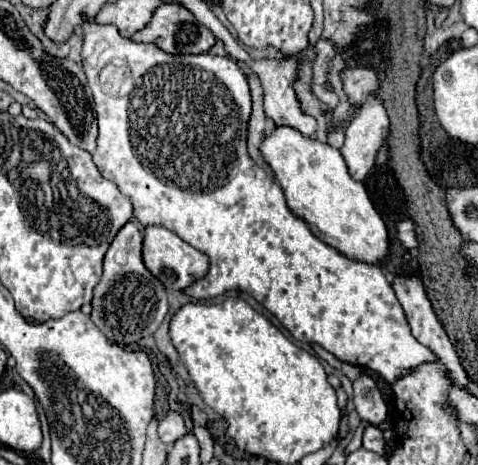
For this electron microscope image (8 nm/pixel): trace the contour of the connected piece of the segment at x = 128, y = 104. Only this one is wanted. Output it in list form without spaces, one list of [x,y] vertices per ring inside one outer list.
[[[83,17],[83,19],[85,21],[81,23],[81,27],[83,27],[81,59],[83,59],[83,71],[87,75],[89,87],[93,91],[93,101],[95,101],[95,111],[97,111],[97,121],[99,121],[99,139],[97,139],[97,149],[93,153],[93,161],[95,161],[97,169],[101,171],[101,175],[105,179],[109,179],[111,183],[115,183],[119,187],[119,191],[125,197],[131,199],[133,209],[135,209],[135,217],[143,223],[143,227],[161,225],[161,227],[177,233],[183,241],[187,241],[191,247],[203,251],[209,257],[209,261],[211,261],[209,273],[201,281],[195,281],[191,287],[187,287],[185,293],[189,293],[195,299],[207,299],[207,297],[217,297],[217,295],[221,295],[229,289],[245,291],[245,293],[253,295],[265,309],[269,309],[297,341],[317,343],[317,345],[325,347],[329,353],[333,353],[339,361],[371,369],[391,385],[395,383],[395,379],[401,379],[403,375],[407,375],[407,371],[411,371],[411,369],[415,369],[423,363],[435,361],[435,353],[431,349],[423,347],[411,335],[403,307],[397,301],[395,291],[393,291],[391,283],[385,279],[385,275],[381,273],[381,269],[377,265],[351,259],[351,257],[339,253],[337,249],[329,247],[321,239],[317,239],[309,231],[307,223],[289,211],[279,183],[275,183],[261,167],[257,167],[249,159],[245,143],[247,143],[247,121],[249,121],[249,115],[251,115],[251,93],[249,93],[245,73],[237,67],[235,61],[231,61],[229,57],[219,57],[219,55],[211,55],[211,53],[171,55],[171,53],[161,51],[153,43],[135,43],[127,37],[121,37],[121,33],[117,31],[115,25],[99,25],[95,21],[89,21],[87,17]]]

